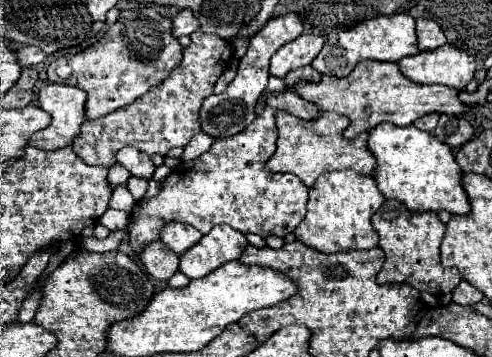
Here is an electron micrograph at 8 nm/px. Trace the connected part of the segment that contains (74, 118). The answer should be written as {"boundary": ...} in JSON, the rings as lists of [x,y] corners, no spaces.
{"boundary":[[[46,84],[38,94],[38,104],[42,110],[52,114],[52,124],[48,130],[34,134],[28,144],[42,150],[72,146],[74,138],[80,134],[82,122],[86,120],[86,92],[66,84]]]}

